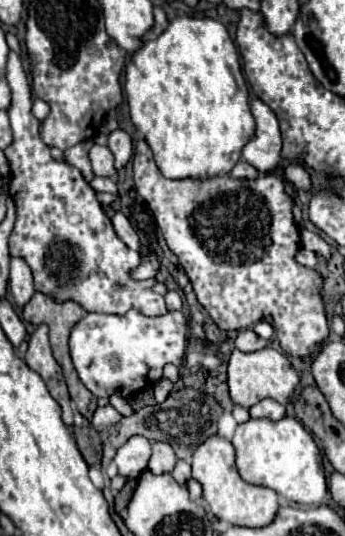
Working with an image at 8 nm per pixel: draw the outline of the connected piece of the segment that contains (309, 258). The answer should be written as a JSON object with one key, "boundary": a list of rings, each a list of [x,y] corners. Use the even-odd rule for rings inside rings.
{"boundary":[[[300,250],[300,252],[296,254],[296,260],[300,260],[300,264],[310,266],[310,268],[318,266],[318,262],[320,262],[318,254],[316,254],[316,252],[308,252],[308,250]]]}

